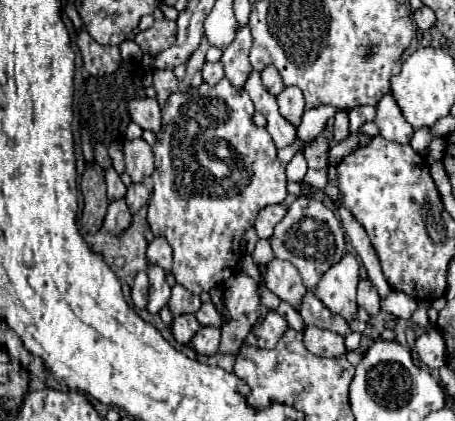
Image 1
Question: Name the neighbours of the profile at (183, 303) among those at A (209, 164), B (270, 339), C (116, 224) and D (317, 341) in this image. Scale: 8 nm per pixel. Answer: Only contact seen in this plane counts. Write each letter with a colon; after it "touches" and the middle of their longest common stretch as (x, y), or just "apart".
A: touches (187, 289)
B: apart
C: apart
D: apart

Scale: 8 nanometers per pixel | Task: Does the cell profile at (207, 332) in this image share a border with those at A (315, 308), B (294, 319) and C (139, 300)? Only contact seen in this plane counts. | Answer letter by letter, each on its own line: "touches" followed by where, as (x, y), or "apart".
A: apart
B: apart
C: apart

